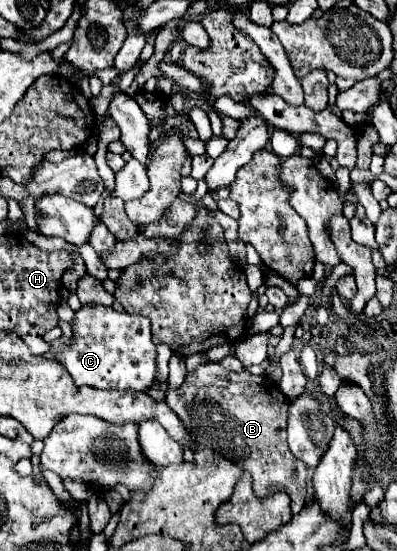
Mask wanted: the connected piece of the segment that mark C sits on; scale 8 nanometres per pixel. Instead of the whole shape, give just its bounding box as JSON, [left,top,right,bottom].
[56,307,156,391]

